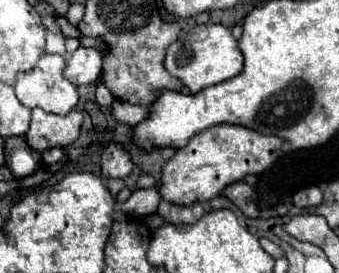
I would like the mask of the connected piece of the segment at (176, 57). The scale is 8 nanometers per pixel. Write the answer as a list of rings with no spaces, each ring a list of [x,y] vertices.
[[[205,23],[197,25],[181,39],[177,39],[173,45],[169,45],[165,57],[165,69],[173,77],[181,79],[183,85],[189,89],[189,93],[197,95],[201,89],[209,85],[217,85],[239,75],[243,69],[243,53],[229,27],[219,23]]]

